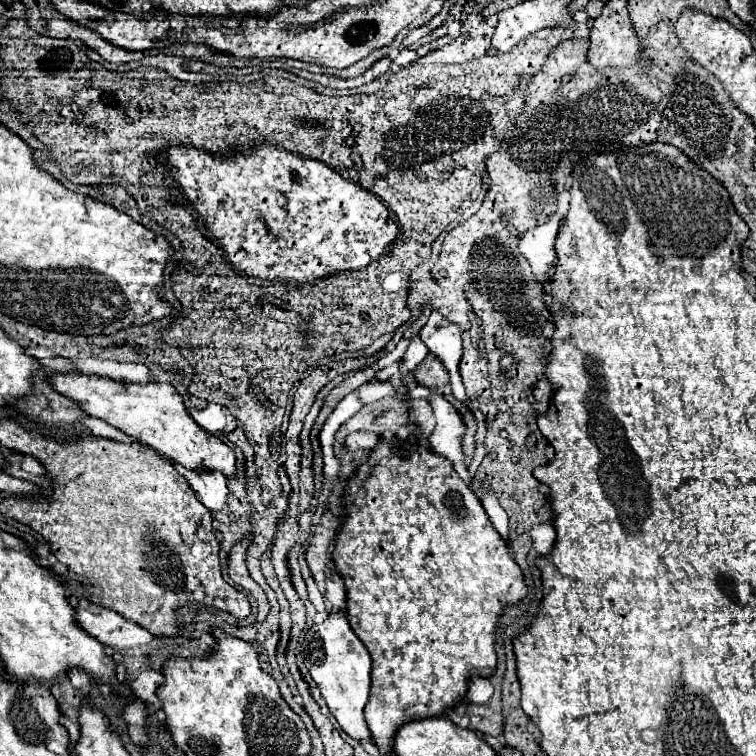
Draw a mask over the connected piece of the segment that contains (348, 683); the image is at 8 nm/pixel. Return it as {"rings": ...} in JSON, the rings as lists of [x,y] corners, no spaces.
{"rings":[[[331,613],[327,621],[311,627],[301,643],[303,663],[315,681],[321,697],[325,699],[331,715],[337,719],[339,727],[355,741],[371,741],[371,731],[363,719],[363,707],[369,697],[369,663],[371,657],[367,649],[359,641],[359,637],[351,631],[345,613]]]}

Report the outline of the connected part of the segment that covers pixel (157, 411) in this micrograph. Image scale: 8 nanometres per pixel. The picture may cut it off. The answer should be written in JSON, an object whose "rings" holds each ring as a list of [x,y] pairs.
{"rings":[[[53,373],[47,377],[53,389],[75,401],[83,413],[103,419],[119,431],[135,437],[139,443],[149,445],[159,455],[177,461],[187,469],[219,471],[225,477],[235,475],[235,453],[221,439],[201,429],[185,411],[181,395],[169,383],[119,383],[115,379],[87,375],[87,373]]]}

